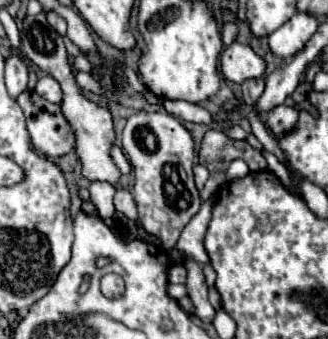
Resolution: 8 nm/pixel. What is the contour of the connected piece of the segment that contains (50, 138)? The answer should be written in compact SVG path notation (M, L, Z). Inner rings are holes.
M23 92L17 104L21 106L31 144L35 152L47 160L57 160L75 148L75 132L57 104L43 100L37 92Z

